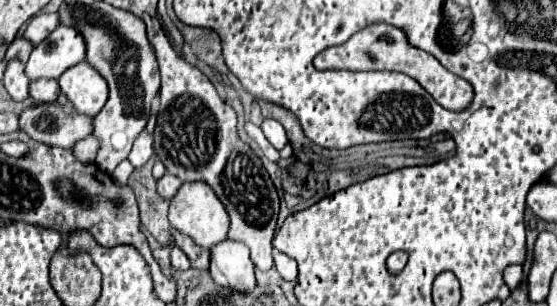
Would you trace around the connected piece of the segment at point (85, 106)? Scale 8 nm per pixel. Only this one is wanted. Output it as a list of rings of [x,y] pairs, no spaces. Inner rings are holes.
[[[87,61],[69,67],[69,71],[59,77],[59,87],[79,113],[91,117],[95,117],[103,109],[109,95],[103,75]]]

